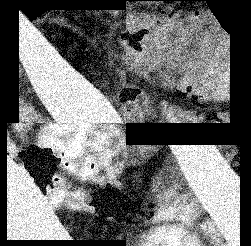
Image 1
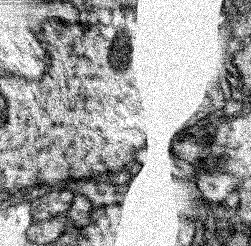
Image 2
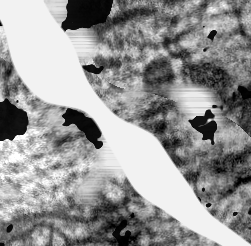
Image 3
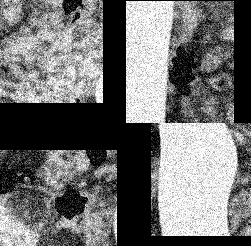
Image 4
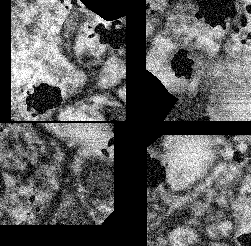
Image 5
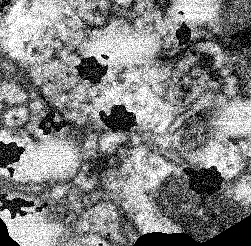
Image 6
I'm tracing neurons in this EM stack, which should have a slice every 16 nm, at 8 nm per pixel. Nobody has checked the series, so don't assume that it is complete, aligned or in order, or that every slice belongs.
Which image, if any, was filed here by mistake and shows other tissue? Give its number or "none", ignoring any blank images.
1

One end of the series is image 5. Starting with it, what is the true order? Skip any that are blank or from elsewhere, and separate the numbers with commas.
5, 2, 3, 6, 4

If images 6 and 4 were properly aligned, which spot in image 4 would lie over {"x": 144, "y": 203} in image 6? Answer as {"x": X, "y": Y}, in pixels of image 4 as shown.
{"x": 90, "y": 242}

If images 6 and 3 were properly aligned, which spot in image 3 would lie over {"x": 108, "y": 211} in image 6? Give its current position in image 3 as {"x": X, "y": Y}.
{"x": 207, "y": 176}

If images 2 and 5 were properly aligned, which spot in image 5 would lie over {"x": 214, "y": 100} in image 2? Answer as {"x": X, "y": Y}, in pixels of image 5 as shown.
{"x": 234, "y": 66}

